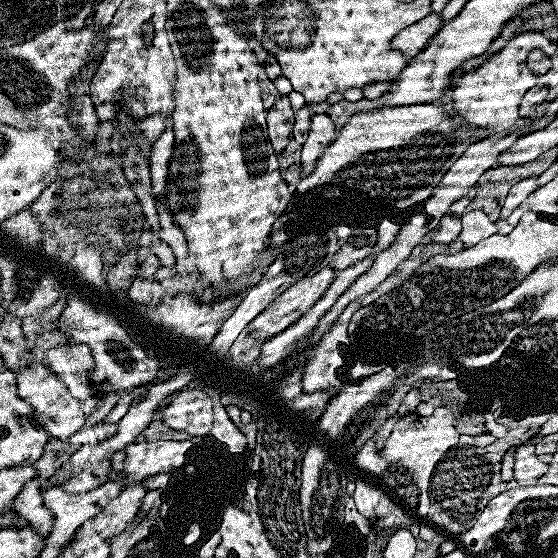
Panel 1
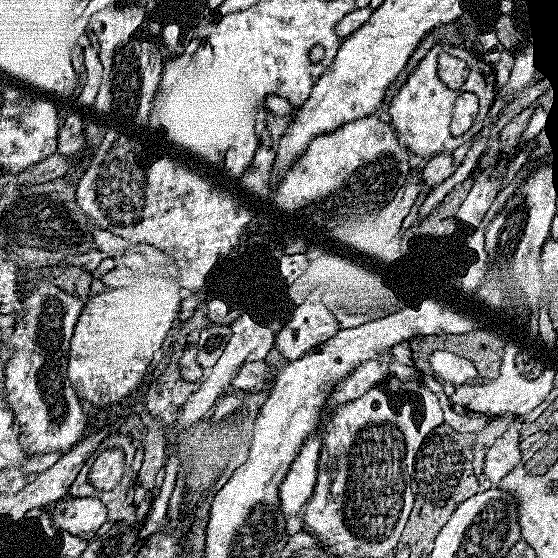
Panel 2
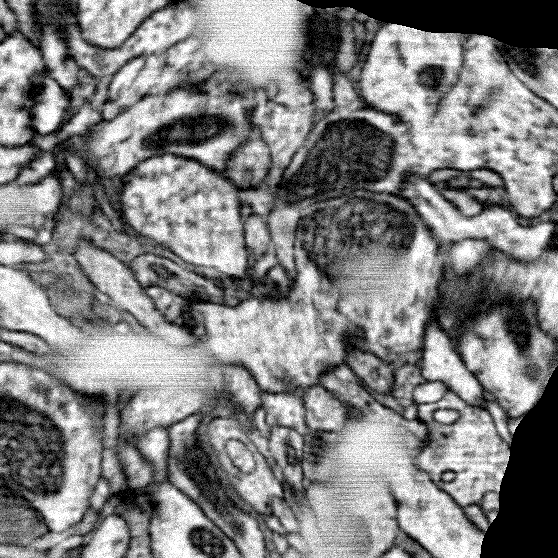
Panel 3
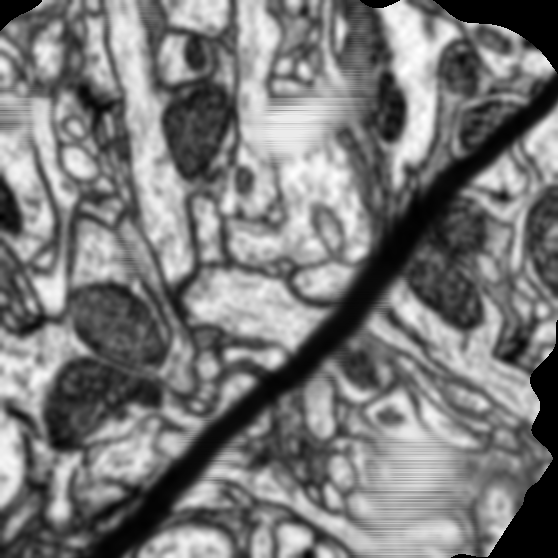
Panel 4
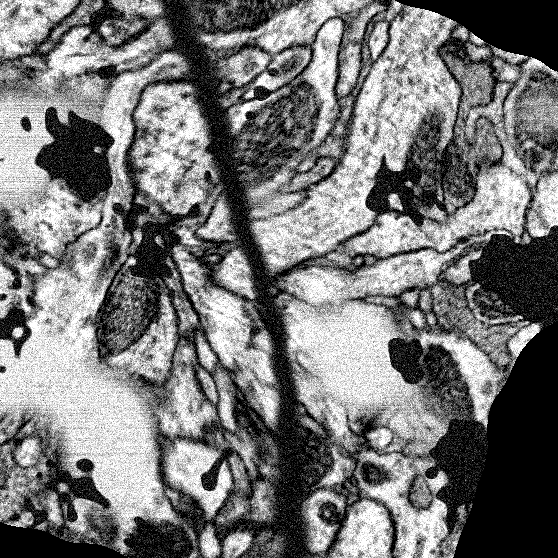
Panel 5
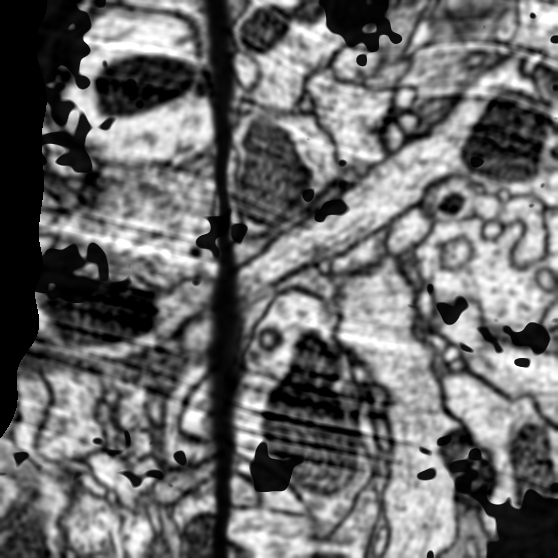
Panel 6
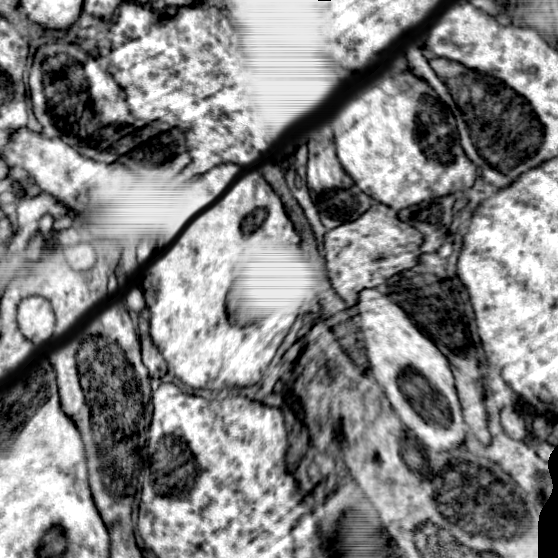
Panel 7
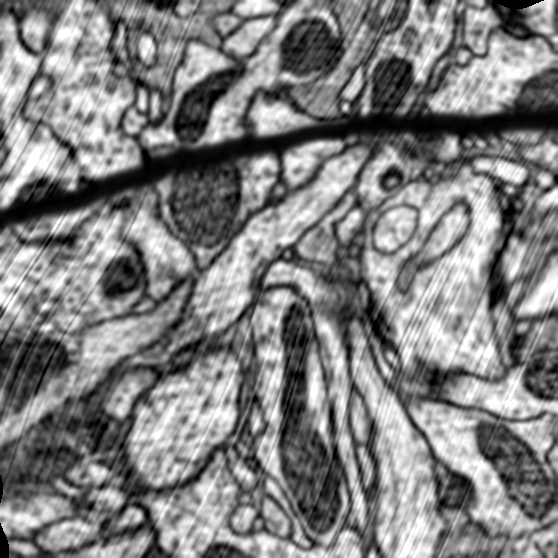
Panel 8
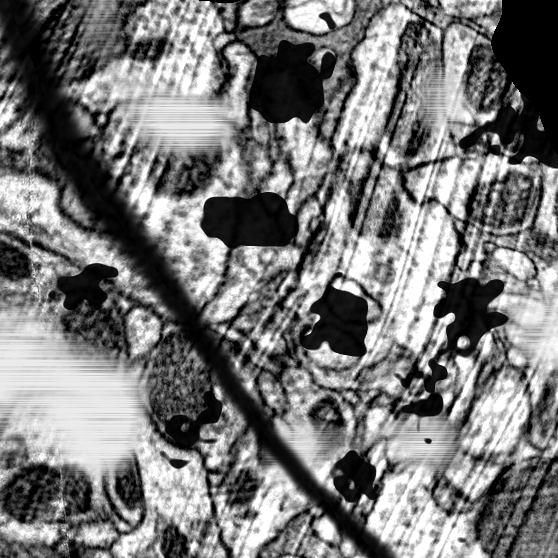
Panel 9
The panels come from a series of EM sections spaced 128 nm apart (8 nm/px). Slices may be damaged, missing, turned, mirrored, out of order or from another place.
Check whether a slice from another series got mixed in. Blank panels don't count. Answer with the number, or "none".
7

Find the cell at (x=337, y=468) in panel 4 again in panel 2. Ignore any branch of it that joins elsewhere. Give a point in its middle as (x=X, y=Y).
(x=85, y=516)

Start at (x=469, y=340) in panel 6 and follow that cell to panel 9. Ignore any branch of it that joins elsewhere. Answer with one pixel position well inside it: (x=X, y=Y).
(x=501, y=202)

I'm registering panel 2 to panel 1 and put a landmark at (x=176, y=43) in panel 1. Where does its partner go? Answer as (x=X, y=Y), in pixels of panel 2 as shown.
(x=102, y=83)

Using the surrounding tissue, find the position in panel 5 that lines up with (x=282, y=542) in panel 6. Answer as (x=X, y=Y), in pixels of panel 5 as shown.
(x=308, y=23)

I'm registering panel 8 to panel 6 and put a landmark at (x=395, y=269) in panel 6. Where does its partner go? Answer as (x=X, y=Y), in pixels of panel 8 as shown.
(x=342, y=248)

